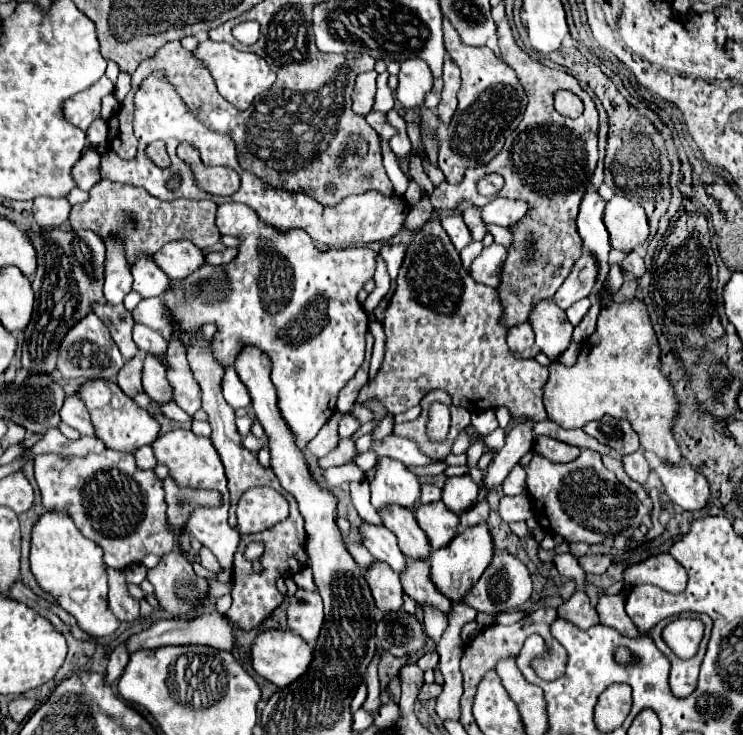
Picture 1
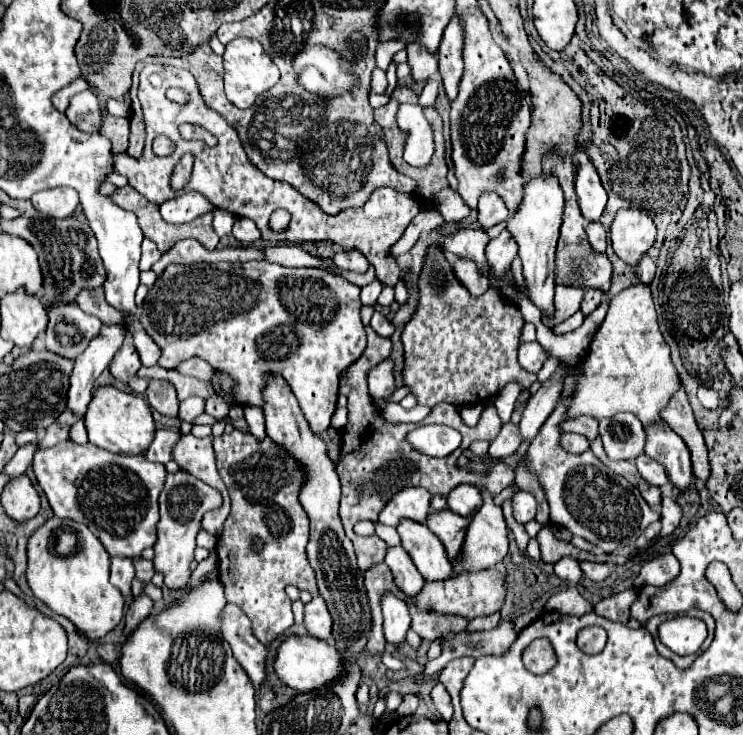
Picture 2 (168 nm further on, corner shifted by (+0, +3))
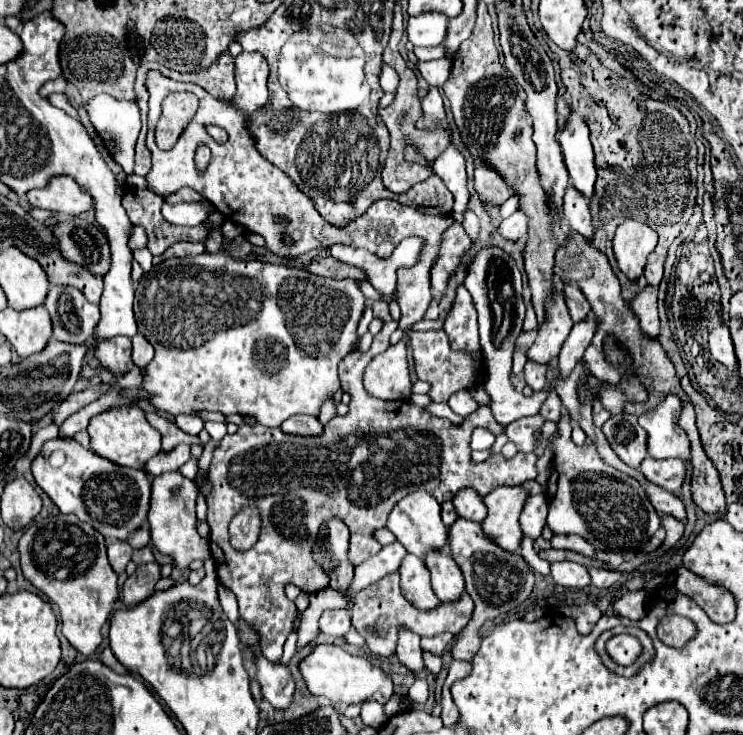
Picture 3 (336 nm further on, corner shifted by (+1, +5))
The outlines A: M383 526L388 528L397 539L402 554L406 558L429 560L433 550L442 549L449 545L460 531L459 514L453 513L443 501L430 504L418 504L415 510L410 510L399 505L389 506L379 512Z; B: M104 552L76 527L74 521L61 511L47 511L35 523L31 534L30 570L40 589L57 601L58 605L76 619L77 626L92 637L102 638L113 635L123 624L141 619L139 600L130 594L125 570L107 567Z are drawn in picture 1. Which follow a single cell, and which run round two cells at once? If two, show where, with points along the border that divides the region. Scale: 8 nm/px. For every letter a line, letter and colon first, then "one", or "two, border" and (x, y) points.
A: two, border (413, 510), (417, 524), (422, 529), (433, 549)
B: two, border (107, 567), (104, 571), (108, 584), (108, 608), (123, 623)

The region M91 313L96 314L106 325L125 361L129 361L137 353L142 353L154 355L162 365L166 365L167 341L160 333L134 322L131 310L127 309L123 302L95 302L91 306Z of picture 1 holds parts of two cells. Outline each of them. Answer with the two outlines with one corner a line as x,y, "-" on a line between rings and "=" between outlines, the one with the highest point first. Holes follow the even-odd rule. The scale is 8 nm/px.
95,302
91,306
91,313
96,314
106,325
125,361
129,361
139,353
133,341
133,326
136,322
134,322
131,310
127,309
123,302
104,302
103,304
=
136,323
133,326
133,341
138,347
139,353
154,355
159,362
162,362
162,365
166,365
167,341
161,337
160,333

